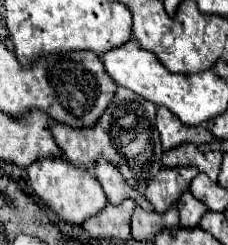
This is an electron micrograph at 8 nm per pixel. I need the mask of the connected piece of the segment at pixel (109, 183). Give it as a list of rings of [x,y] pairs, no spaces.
[[[98,159],[96,161],[96,167],[92,169],[94,175],[98,177],[98,181],[102,183],[104,187],[104,193],[108,197],[108,201],[112,205],[118,205],[122,203],[126,197],[132,197],[140,207],[144,207],[146,211],[154,211],[152,203],[148,203],[142,193],[134,187],[128,187],[128,183],[124,183],[124,177],[120,175],[120,171],[116,171],[116,167],[112,167],[112,163],[108,163],[106,159]]]

